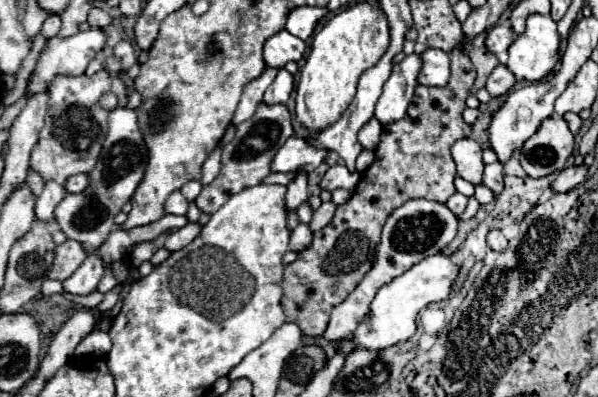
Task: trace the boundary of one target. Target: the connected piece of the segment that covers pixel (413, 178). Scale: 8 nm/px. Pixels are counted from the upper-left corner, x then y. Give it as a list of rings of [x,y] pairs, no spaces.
[[[464,42],[452,48],[450,60],[452,78],[448,86],[416,86],[406,116],[394,124],[382,126],[382,138],[374,150],[376,160],[362,172],[352,198],[336,208],[332,222],[314,232],[312,244],[286,266],[282,308],[286,322],[298,324],[306,336],[320,336],[324,332],[332,308],[340,304],[372,268],[372,246],[380,242],[380,230],[398,206],[412,198],[446,202],[456,192],[456,170],[450,156],[450,144],[470,136],[472,126],[464,122],[462,112],[470,88],[474,86],[476,70],[464,52]]]

